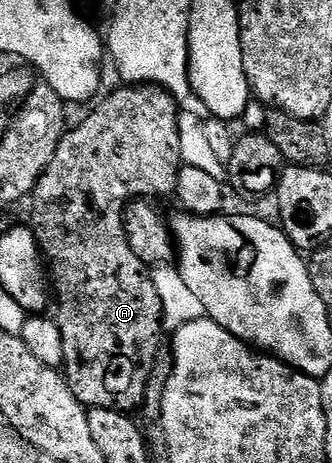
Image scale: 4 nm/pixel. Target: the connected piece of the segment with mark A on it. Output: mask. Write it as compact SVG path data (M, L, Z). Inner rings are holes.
M124 84L121 87L121 90L116 90L113 94L106 95L107 93L105 93L91 107L93 110L73 130L72 127L65 129L62 140L58 144L58 152L54 152L54 160L50 160L46 172L42 172L38 184L31 192L32 219L30 219L30 225L40 245L40 252L44 256L46 270L50 275L50 286L54 291L54 310L56 306L54 321L61 332L62 352L64 353L62 373L68 379L70 392L74 392L74 396L86 408L106 408L107 410L133 412L132 410L138 409L137 411L139 411L145 405L144 393L152 375L154 360L158 356L158 348L162 345L160 334L165 333L165 328L164 317L162 316L162 300L158 300L158 288L154 288L154 280L149 267L145 266L142 260L138 260L138 256L134 256L134 252L130 252L130 244L126 244L124 208L133 200L156 200L152 198L164 198L167 194L168 197L175 195L182 165L180 157L181 111L176 110L178 102L177 99L172 97L172 93L160 86Z

